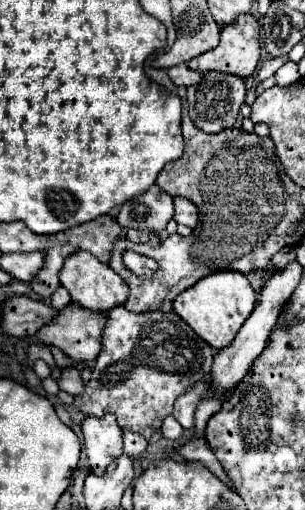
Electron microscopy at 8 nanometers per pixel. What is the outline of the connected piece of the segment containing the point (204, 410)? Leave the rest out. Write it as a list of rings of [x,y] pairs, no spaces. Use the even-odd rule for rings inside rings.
[[[206,398],[198,404],[198,410],[196,410],[196,434],[198,436],[204,434],[204,426],[206,426],[208,418],[212,414],[216,414],[220,410],[220,406],[222,406],[222,402],[218,398]]]

